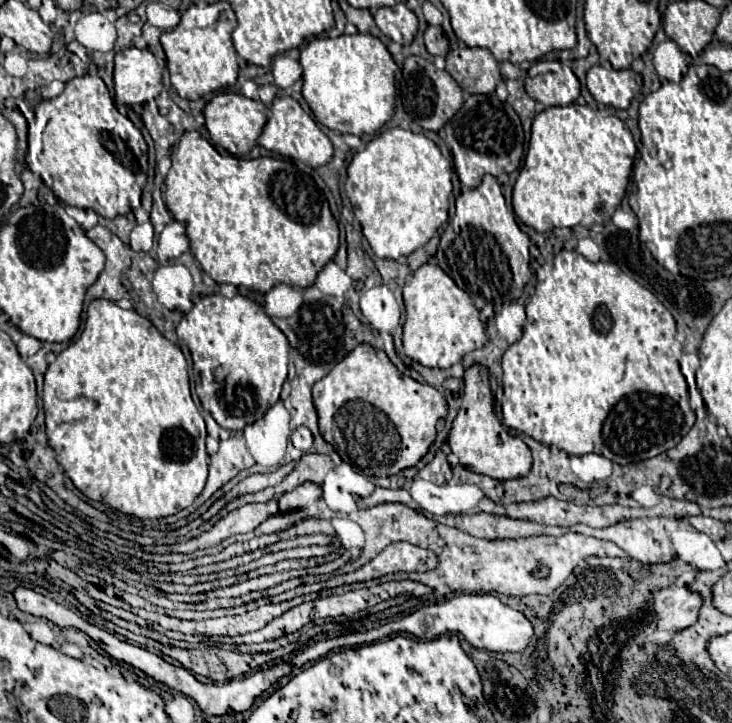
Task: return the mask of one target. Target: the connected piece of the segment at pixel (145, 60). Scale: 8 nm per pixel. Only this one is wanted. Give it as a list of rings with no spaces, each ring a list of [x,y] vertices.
[[[127,48],[114,57],[114,100],[115,104],[135,106],[153,102],[161,88],[161,74],[165,60],[153,56],[147,48]]]

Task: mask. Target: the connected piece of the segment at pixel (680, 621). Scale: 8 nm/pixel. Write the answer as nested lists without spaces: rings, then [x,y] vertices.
[[[687,586],[683,588],[665,588],[655,594],[655,612],[659,616],[659,630],[677,630],[677,628],[687,628],[695,624],[699,618],[699,608],[703,604],[703,598],[689,590]]]

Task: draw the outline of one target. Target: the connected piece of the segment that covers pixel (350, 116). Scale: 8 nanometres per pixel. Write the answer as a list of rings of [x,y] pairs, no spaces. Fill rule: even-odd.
[[[343,34],[336,38],[316,37],[301,50],[299,64],[303,68],[303,98],[319,124],[337,130],[341,134],[371,136],[377,130],[381,130],[387,124],[387,120],[393,116],[397,92],[395,86],[397,66],[379,38],[369,34],[353,34],[353,36]]]

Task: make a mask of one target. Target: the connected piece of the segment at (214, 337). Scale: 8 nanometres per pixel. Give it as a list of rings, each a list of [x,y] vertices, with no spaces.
[[[211,294],[197,298],[191,312],[183,316],[177,326],[177,336],[187,344],[193,358],[193,376],[197,386],[197,396],[201,400],[203,410],[207,410],[215,422],[227,430],[243,430],[247,424],[259,420],[277,400],[281,386],[287,378],[289,366],[289,342],[285,334],[271,322],[265,308],[257,302],[237,294],[233,298],[225,298],[221,294]]]

